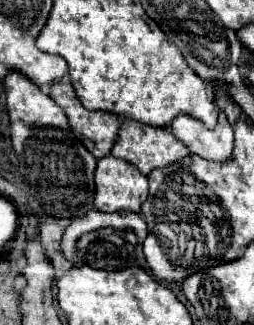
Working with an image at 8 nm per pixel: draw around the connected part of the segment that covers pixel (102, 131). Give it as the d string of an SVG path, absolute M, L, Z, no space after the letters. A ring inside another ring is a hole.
M54 83L50 87L50 97L64 109L72 133L84 143L84 147L96 157L108 157L114 141L118 139L118 129L122 121L114 113L88 111L78 101L70 83Z

